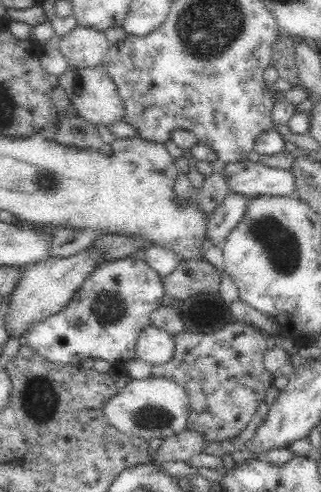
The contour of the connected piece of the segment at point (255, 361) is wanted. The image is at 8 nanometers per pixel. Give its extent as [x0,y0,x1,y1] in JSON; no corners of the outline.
[149,323,277,445]

